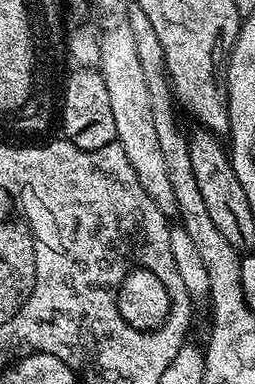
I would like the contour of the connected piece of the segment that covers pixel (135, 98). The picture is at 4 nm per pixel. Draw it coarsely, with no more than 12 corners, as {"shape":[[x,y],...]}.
{"shape":[[128,22],[100,36],[115,142],[147,197],[177,215],[175,189]]}

